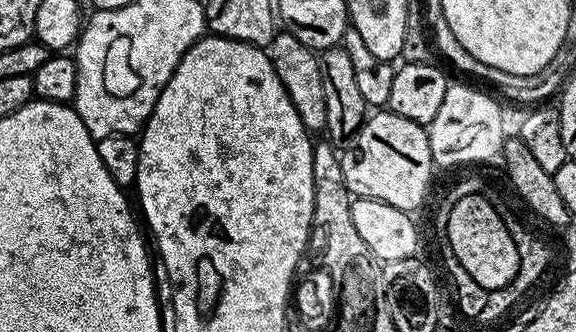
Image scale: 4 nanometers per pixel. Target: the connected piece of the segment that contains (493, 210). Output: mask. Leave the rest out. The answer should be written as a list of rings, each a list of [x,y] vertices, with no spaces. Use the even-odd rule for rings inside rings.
[[[474,194],[458,201],[450,212],[448,235],[462,267],[489,292],[506,286],[516,276],[518,249],[502,221],[497,204],[486,198],[483,194]]]

